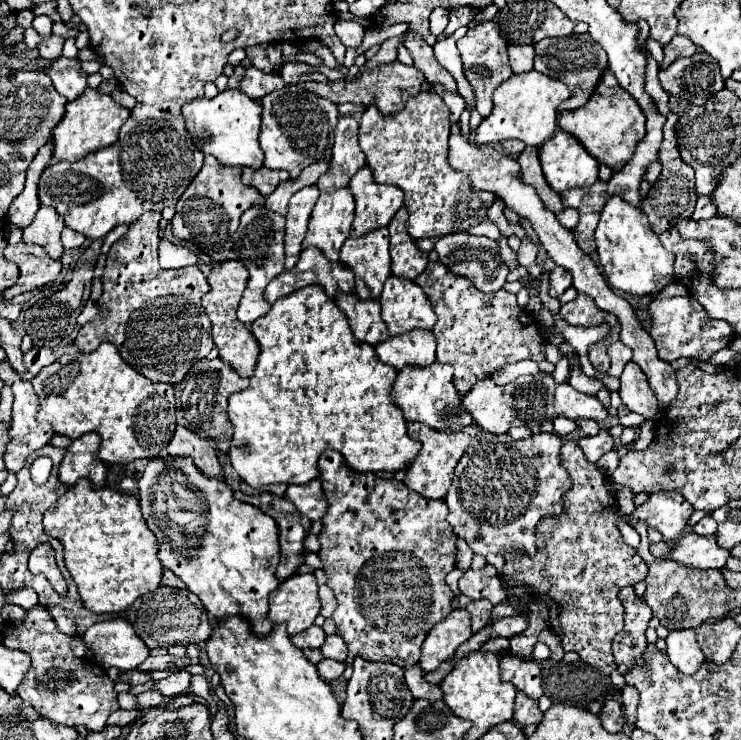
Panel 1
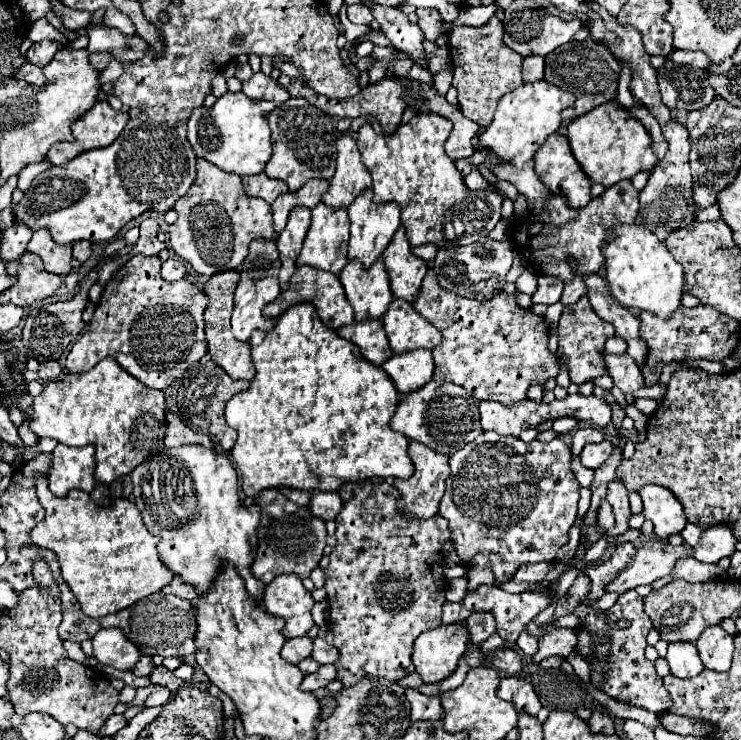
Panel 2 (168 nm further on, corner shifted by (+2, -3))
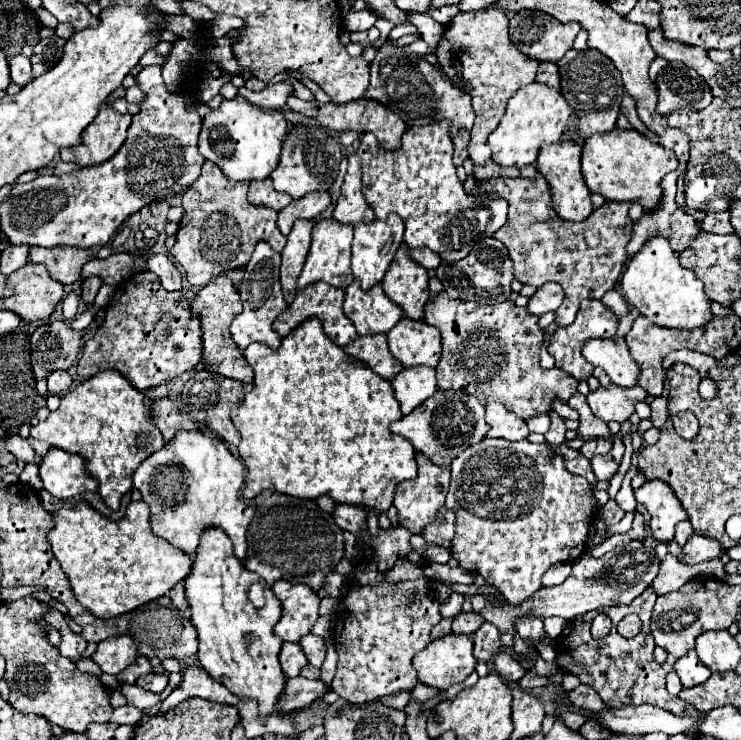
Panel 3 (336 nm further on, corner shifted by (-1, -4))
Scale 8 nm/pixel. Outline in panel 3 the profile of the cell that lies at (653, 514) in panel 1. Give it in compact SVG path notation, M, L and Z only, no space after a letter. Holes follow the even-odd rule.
M648 480L634 494L636 500L648 508L652 536L660 542L672 540L676 524L688 520L674 490L662 480Z

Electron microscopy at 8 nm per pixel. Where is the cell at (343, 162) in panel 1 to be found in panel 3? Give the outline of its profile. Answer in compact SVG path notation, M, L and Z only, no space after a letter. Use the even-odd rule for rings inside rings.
M356 154L348 156L348 172L344 176L344 184L342 184L342 192L340 198L336 202L334 208L334 220L340 224L366 224L374 220L374 212L372 208L366 204L364 196L362 196L362 182L360 182L360 158Z

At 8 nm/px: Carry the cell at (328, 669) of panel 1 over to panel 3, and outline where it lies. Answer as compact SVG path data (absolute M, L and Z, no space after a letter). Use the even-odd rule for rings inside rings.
M302 676L286 680L286 688L280 696L280 714L300 710L300 708L312 704L322 692L324 692L322 680L308 680Z

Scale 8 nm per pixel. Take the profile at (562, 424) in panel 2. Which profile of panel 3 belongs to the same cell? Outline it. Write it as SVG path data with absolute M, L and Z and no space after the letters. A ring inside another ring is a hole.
M554 412L550 414L550 420L552 420L552 426L546 432L546 442L550 442L550 444L562 444L564 442L564 432L566 432L564 420L560 420L560 416L554 414Z

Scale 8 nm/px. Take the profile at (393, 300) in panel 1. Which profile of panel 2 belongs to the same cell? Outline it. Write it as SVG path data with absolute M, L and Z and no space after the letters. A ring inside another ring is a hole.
M397 297L391 301L389 311L383 315L383 327L387 331L393 353L403 353L419 347L433 349L441 341L437 327L413 311L411 303Z

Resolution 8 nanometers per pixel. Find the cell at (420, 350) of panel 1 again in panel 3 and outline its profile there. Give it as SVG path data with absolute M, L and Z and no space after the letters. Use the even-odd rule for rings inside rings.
M426 366L416 368L404 368L394 380L392 380L394 396L400 402L402 414L406 416L416 406L420 406L424 400L428 400L438 388L436 388L436 372Z

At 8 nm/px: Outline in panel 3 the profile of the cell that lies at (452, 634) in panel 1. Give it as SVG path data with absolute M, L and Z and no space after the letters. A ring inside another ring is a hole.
M448 634L430 642L414 656L414 668L422 684L438 690L448 690L452 684L464 682L476 668L472 638Z

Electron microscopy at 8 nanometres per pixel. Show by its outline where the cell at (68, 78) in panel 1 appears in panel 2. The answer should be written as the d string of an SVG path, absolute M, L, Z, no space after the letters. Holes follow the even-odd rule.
M25 63L17 73L15 73L17 79L25 79L27 83L31 85L45 85L47 79L43 75L43 67L37 67L37 65L31 65L31 63Z

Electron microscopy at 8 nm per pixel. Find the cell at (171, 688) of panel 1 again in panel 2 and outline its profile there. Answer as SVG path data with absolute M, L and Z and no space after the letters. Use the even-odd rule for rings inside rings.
M149 685L143 689L137 689L135 699L129 703L131 705L147 705L147 707L161 707L165 703L169 703L171 699L171 691L163 685Z

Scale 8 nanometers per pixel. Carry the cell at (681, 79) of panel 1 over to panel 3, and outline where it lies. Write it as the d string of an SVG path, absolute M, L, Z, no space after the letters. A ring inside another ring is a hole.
M668 62L666 68L660 70L656 88L656 112L662 116L668 116L680 108L704 108L712 102L712 92L704 78L680 62Z

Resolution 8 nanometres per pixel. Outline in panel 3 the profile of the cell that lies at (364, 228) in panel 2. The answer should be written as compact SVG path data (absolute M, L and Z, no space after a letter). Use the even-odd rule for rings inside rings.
M390 214L386 222L374 220L370 224L358 224L354 226L354 240L352 240L352 272L354 278L360 280L364 290L370 290L372 286L380 284L386 270L390 268L396 250L402 244L402 234L404 234L404 222L400 216Z

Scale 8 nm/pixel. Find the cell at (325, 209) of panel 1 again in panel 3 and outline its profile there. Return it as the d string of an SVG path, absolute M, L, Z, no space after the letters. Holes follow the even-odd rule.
M320 220L312 230L312 246L306 256L302 274L298 278L298 290L310 286L312 282L328 282L336 288L348 288L354 276L350 270L350 242L352 242L352 226L338 224L336 220Z

